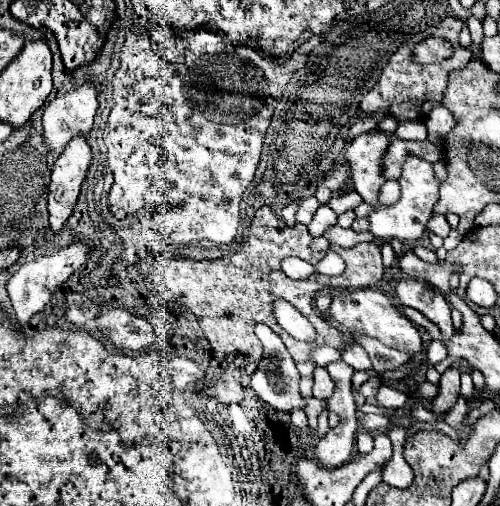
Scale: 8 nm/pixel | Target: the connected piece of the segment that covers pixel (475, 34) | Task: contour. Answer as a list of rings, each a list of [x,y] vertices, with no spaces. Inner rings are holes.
[[[470,16],[470,18],[466,20],[466,26],[468,26],[470,34],[472,34],[472,40],[474,40],[476,44],[480,44],[480,42],[482,42],[482,38],[484,38],[484,32],[482,32],[482,22],[480,22],[478,18]]]

